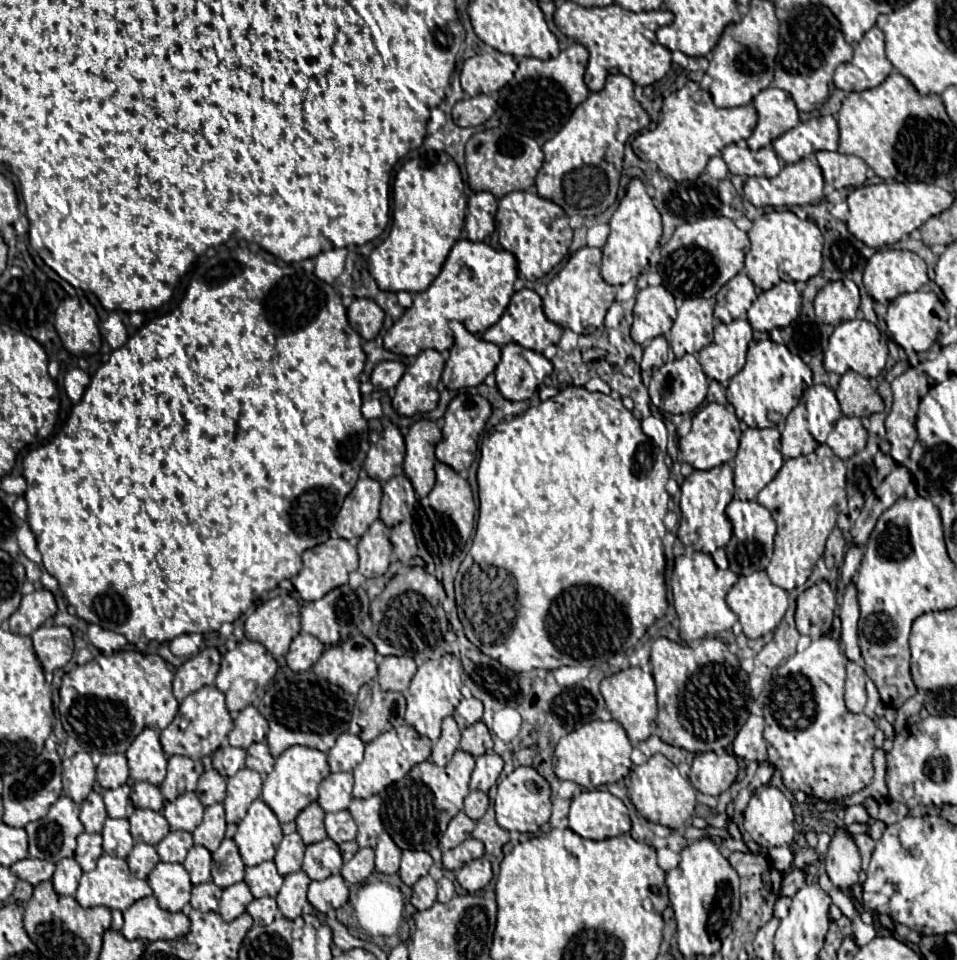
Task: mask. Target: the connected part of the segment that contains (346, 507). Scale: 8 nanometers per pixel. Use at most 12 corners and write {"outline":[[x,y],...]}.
{"outline":[[360,478],[334,520],[338,536],[360,538],[378,520],[380,482]]}

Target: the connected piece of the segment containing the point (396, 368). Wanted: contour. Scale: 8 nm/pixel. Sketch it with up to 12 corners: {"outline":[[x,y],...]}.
{"outline":[[380,362],[370,382],[376,390],[390,390],[398,384],[404,366]]}

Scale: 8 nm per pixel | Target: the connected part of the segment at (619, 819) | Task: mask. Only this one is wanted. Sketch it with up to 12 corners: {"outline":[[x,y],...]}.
{"outline":[[608,790],[572,798],[570,828],[604,840],[630,832],[624,802]]}

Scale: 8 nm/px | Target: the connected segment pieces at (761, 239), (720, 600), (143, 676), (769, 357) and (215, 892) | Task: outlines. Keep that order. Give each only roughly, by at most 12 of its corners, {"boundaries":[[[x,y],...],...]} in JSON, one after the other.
{"boundaries":[[[772,210],[752,222],[746,276],[762,290],[822,270],[812,220]],[[710,554],[678,556],[674,608],[684,642],[730,630],[736,584]],[[98,654],[62,676],[84,752],[126,752],[178,712],[158,654]],[[784,344],[748,346],[726,398],[750,428],[784,428],[812,384]],[[214,882],[192,888],[190,904],[216,912],[222,890]]]}

